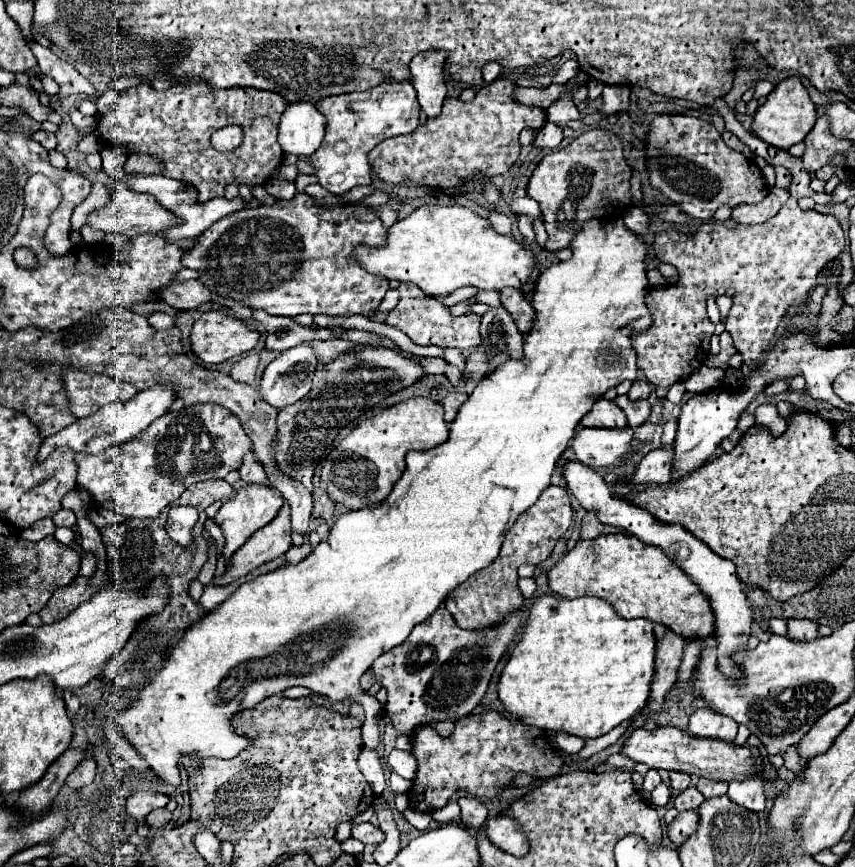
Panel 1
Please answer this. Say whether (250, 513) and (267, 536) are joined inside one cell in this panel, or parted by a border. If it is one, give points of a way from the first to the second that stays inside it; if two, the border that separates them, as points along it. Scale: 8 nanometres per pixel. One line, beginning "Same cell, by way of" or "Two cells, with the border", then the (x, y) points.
Two cells, with the border (233, 557), (236, 551), (243, 547), (244, 543), (247, 543), (248, 539), (251, 539), (256, 531), (268, 525), (276, 517), (280, 507), (286, 501)

